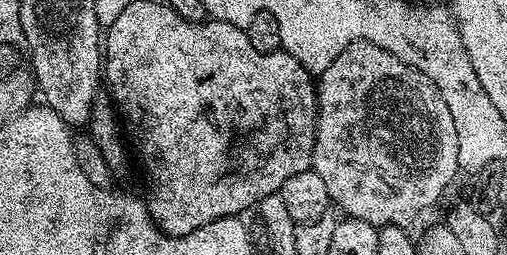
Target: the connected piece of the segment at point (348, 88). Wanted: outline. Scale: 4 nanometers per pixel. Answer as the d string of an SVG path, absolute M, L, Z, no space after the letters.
M363 40L352 42L332 59L328 71L320 74L316 88L318 122L312 168L324 179L331 202L339 205L347 218L375 227L410 227L425 209L432 208L441 199L454 176L459 176L458 136L448 103L444 103L428 75L416 71L387 49Z

